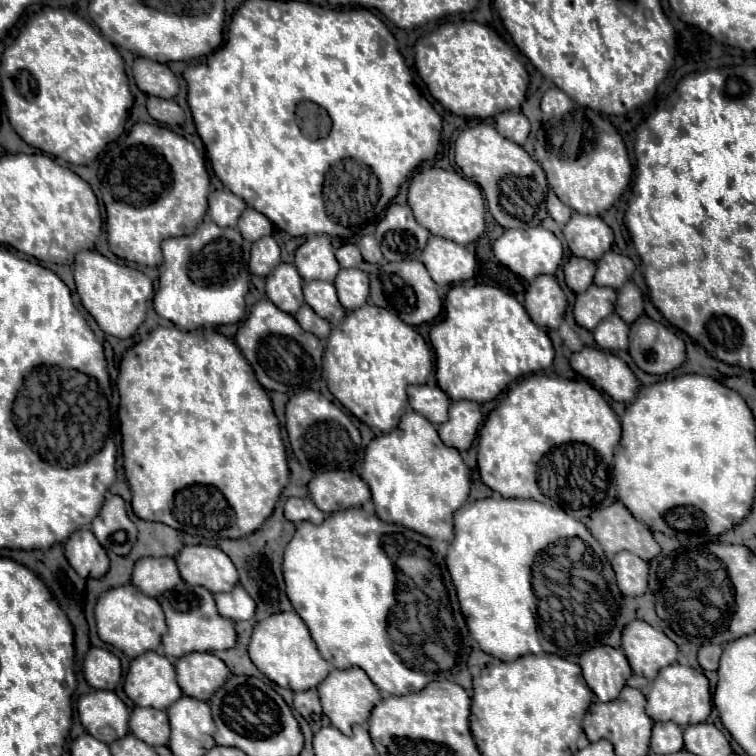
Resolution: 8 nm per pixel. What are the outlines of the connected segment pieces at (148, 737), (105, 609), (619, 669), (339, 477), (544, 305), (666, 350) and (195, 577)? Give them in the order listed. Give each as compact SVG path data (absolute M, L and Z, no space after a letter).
M135 708L129 718L129 728L133 736L139 736L149 746L165 746L171 734L167 714L155 708Z
M123 584L103 592L95 604L95 620L97 634L105 644L115 646L129 658L137 658L149 650L157 650L161 644L161 636L167 632L165 616L155 598L145 596L133 584Z
M597 646L589 652L583 652L579 666L583 670L585 682L599 702L615 700L627 678L633 674L625 654L611 646Z
M321 472L309 482L311 500L321 512L331 514L341 508L363 506L371 500L369 486L353 472Z
M537 276L525 294L525 310L531 320L543 328L557 328L567 308L565 294L555 276Z
M641 316L631 326L629 354L643 372L667 374L685 362L685 344L663 324Z
M185 546L175 560L187 584L203 586L213 594L231 592L239 580L231 558L213 546Z

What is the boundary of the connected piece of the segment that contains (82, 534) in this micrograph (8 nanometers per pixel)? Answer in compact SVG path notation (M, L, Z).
M89 528L77 530L67 538L65 558L81 578L101 578L109 570L109 558Z

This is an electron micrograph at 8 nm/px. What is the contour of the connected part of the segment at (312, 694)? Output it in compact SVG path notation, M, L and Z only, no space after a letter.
M317 690L297 692L297 694L295 694L295 708L297 708L297 712L311 724L313 732L317 732L319 728L323 728L323 726L327 724L327 718L325 718L325 714L321 712L321 702L319 702Z

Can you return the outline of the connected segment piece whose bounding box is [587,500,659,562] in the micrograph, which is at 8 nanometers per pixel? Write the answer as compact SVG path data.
M617 500L613 502L611 506L603 508L603 510L597 510L591 514L589 522L587 522L587 528L589 532L595 536L595 540L601 544L601 548L605 550L607 558L613 558L617 552L633 552L637 556L641 556L645 562L649 562L651 558L655 558L659 554L659 544L655 542L653 538L653 532L639 520L635 520L631 516L631 512Z

